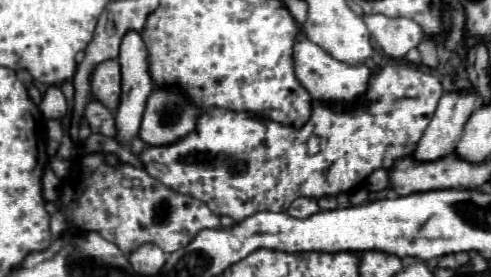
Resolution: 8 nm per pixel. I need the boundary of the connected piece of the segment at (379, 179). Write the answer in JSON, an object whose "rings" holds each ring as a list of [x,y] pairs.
{"rings":[[[378,169],[368,177],[368,185],[372,191],[382,191],[386,187],[390,187],[390,171],[386,169]]]}

